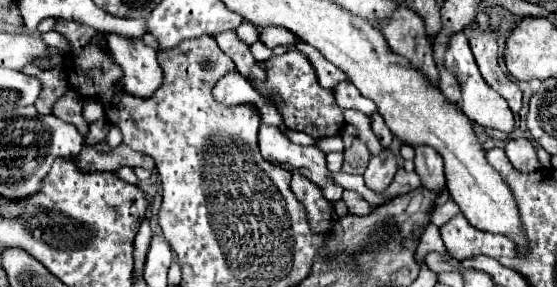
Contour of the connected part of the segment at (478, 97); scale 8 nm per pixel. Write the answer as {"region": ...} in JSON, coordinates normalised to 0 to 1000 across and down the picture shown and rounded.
{"region":[[[815,118],[815,132],[808,139],[808,160],[801,174],[801,202],[797,202],[797,230],[822,272],[826,307],[829,307],[829,390],[837,390],[837,404],[844,418],[851,418],[858,439],[876,439],[876,446],[890,446],[901,460],[919,460],[923,453],[923,397],[912,376],[912,355],[890,321],[883,314],[869,272],[862,265],[862,244],[851,216],[847,174],[840,160],[840,132],[833,118]]]}

